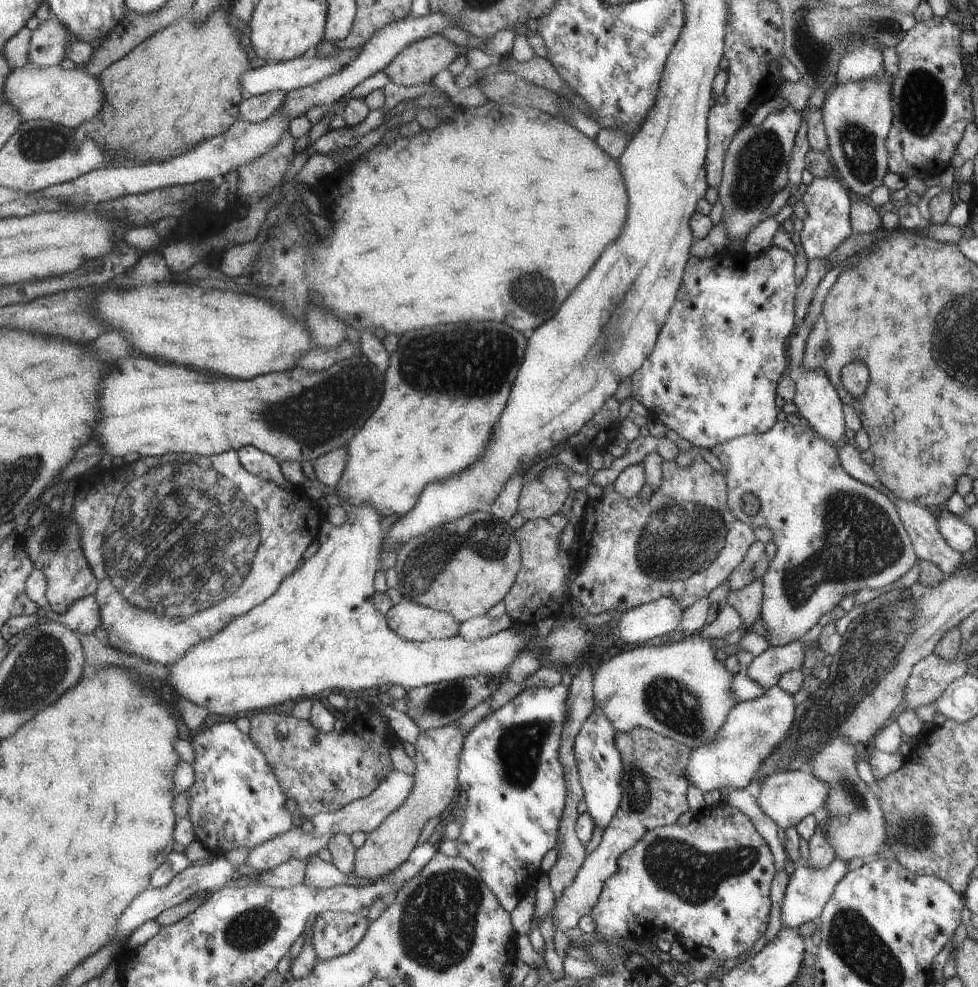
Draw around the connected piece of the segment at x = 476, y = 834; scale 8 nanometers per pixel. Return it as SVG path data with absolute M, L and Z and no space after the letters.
M562 681L550 687L528 686L522 692L519 692L512 700L506 702L504 706L500 706L498 710L489 713L480 720L480 722L466 735L464 750L461 754L460 772L458 772L458 780L461 781L462 789L466 791L468 796L468 804L464 808L456 807L453 815L460 822L460 836L458 836L458 852L464 860L470 861L474 868L481 873L482 880L489 886L501 901L506 912L511 913L520 899L527 893L536 880L541 876L540 862L544 858L544 854L551 848L556 846L558 842L558 822L562 816L562 808L566 804L566 770L562 766L561 757L558 756L558 748L560 748L560 738L562 738L562 730L564 730L564 722L566 722L566 714L568 714L568 699L570 694L570 686L566 686Z

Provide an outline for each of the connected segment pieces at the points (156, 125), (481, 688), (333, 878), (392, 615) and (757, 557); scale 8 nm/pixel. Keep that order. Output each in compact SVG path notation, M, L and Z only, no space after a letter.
M231 7L212 12L205 23L197 23L191 15L183 16L176 24L137 44L124 60L105 70L100 76L106 93L105 107L76 129L78 148L92 138L110 152L106 168L133 167L170 160L198 143L228 131L240 119L239 108L244 98L240 76L244 70L252 69L238 34L228 24L230 11Z
M477 677L430 683L407 690L406 696L404 696L408 700L405 714L416 723L420 731L435 729L456 722L471 708L474 708L474 706L480 704L482 700L486 700L491 695L490 686L478 680Z
M310 854L305 859L306 870L304 884L310 886L312 890L324 890L336 885L352 884L358 886L358 878L351 875L342 874L332 863L327 863L320 859L318 854Z
M404 598L392 605L385 616L390 628L407 641L450 638L458 635L460 628L460 622L456 622L450 612L437 611Z
M758 541L749 548L745 559L741 564L738 564L738 567L730 575L730 580L728 580L730 591L736 592L736 590L748 586L750 582L763 578L768 566L770 566L770 560L765 553L766 545L766 543Z

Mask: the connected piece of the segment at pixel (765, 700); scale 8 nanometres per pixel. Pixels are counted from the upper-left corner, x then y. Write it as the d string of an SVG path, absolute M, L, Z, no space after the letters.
M778 685L771 686L754 700L740 701L726 716L724 726L714 740L692 749L686 766L686 780L702 792L721 788L745 789L756 778L762 762L789 736L794 724L792 694L786 694Z

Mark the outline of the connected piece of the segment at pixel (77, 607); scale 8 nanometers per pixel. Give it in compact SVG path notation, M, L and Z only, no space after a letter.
M95 595L82 598L62 615L62 623L81 634L94 634L97 628L104 626L102 606Z

